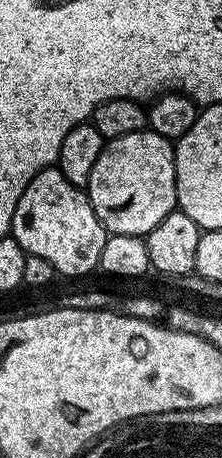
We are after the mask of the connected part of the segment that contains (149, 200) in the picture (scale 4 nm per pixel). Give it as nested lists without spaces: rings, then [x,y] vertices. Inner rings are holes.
[[[149,129],[111,139],[92,165],[90,204],[111,235],[145,236],[178,207],[175,144]]]

